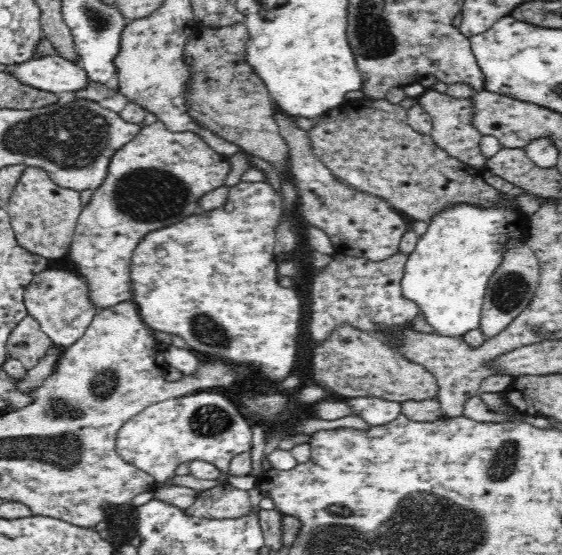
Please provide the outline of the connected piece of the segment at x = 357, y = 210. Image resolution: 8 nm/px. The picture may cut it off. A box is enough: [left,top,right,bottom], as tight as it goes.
[273,107,409,262]

